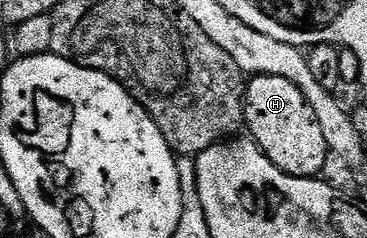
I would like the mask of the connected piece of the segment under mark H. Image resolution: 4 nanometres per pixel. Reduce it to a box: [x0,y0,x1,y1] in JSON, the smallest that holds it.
[243,77,329,178]

